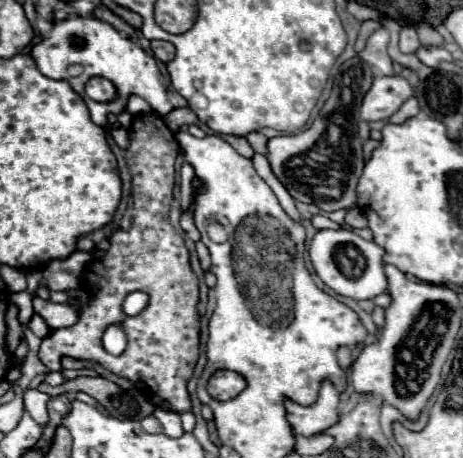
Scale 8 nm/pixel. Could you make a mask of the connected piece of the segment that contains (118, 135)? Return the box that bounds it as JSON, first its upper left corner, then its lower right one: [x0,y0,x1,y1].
[105,127,129,149]

